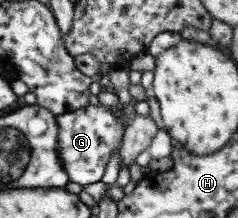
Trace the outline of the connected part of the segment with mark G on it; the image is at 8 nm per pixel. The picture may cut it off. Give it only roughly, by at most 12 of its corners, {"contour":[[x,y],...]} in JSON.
{"contour":[[129,102],[53,116],[69,182],[101,181],[136,114]]}

